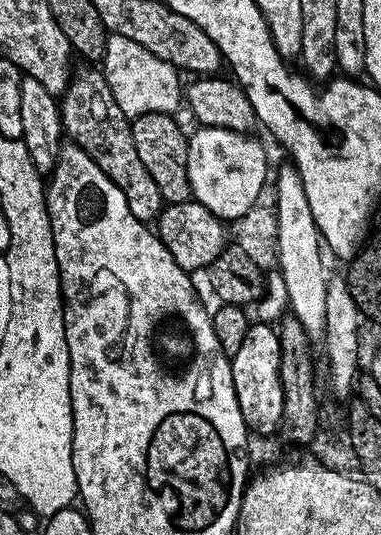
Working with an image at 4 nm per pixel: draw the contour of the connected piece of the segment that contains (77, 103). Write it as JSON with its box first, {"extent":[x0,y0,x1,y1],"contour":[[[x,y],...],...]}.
{"extent":[58,67,165,223],"contour":[[[96,67],[84,68],[88,69],[77,68],[73,72],[58,101],[63,132],[67,140],[86,151],[86,155],[102,167],[114,187],[126,195],[126,207],[130,207],[130,215],[134,215],[134,219],[145,223],[155,222],[165,202],[154,179],[150,179],[150,171],[146,171],[138,150],[134,148],[132,122],[122,107],[118,107],[103,72]]]}

